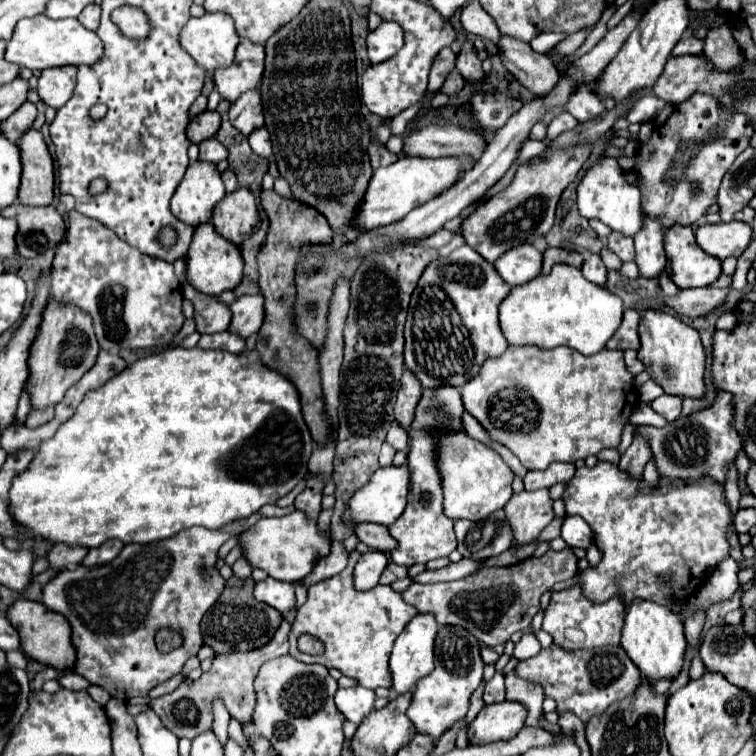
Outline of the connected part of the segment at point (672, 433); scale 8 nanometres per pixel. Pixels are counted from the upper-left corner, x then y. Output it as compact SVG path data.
M724 390L718 392L712 408L696 412L688 418L680 416L666 428L646 426L646 430L640 434L644 434L650 442L658 474L682 480L698 480L700 476L710 476L724 484L726 464L730 464L742 448L740 436L734 428L734 396Z

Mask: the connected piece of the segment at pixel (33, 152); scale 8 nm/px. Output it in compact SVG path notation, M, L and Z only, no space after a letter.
M30 128L18 140L22 160L22 182L18 202L28 206L48 206L54 200L54 162L40 130Z

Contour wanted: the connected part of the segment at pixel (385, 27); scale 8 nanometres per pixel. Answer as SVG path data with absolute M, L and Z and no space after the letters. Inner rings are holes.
M382 22L368 34L368 58L370 64L380 64L396 56L404 44L402 28L396 22Z

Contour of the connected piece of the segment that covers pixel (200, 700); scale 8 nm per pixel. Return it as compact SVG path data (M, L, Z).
M282 620L276 636L264 648L256 648L256 652L232 652L228 656L216 656L210 672L204 672L194 682L184 680L174 692L150 700L150 708L160 716L160 720L170 732L174 732L178 738L188 738L188 740L194 740L198 734L212 730L212 722L214 722L212 702L214 700L222 700L230 716L236 718L242 726L248 726L254 714L254 706L256 706L254 678L258 676L258 670L262 668L264 662L288 654L288 632L290 632L290 624Z

